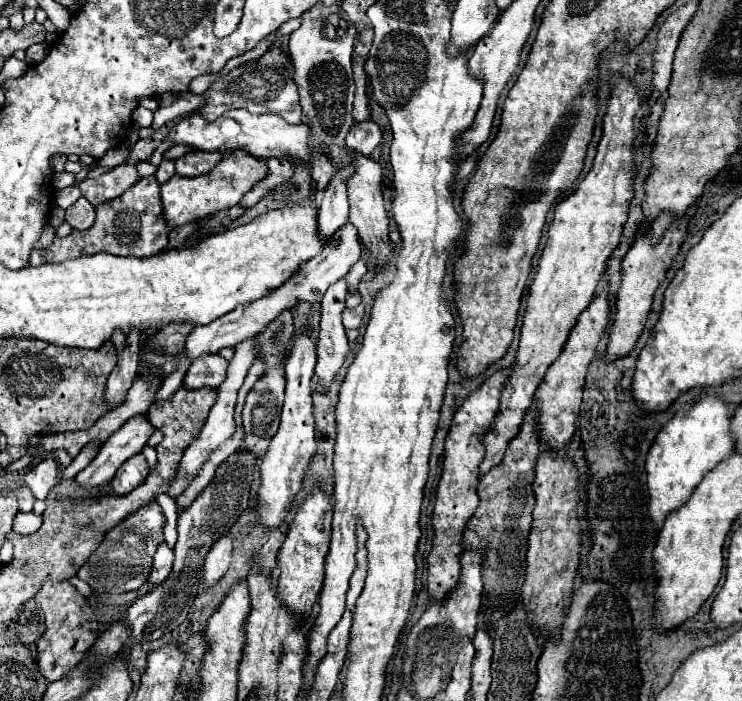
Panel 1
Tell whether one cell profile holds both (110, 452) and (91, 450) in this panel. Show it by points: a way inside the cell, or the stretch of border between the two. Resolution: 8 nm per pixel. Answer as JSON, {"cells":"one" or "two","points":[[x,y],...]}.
{"cells":"two","points":[[75,480],[76,476],[98,455],[99,449],[101,448],[101,443]]}

